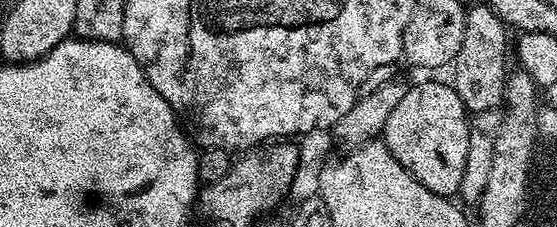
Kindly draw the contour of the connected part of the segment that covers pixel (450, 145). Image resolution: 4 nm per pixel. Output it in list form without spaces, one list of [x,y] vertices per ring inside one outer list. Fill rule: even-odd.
[[[430,80],[427,84],[407,87],[404,98],[396,105],[388,117],[384,129],[384,143],[386,148],[416,177],[430,192],[447,198],[457,193],[464,178],[464,162],[468,162],[468,134],[470,120],[464,102],[460,102],[460,94],[449,83],[441,84],[438,80]]]

